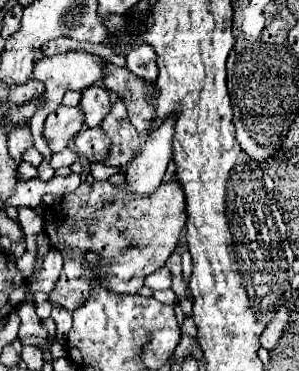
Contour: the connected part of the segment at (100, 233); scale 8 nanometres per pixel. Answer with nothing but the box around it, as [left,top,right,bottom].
[45,177,187,311]

